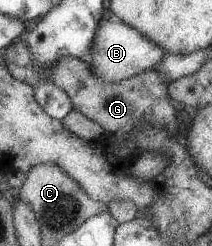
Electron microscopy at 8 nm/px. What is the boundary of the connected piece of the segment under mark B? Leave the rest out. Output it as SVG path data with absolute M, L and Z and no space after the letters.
M107 20L100 24L92 41L92 52L87 53L87 57L83 60L89 65L89 69L93 69L97 77L101 77L104 81L117 82L154 69L155 65L160 64L167 56L168 52L161 49L161 45L145 37L137 29L122 22L113 23Z

